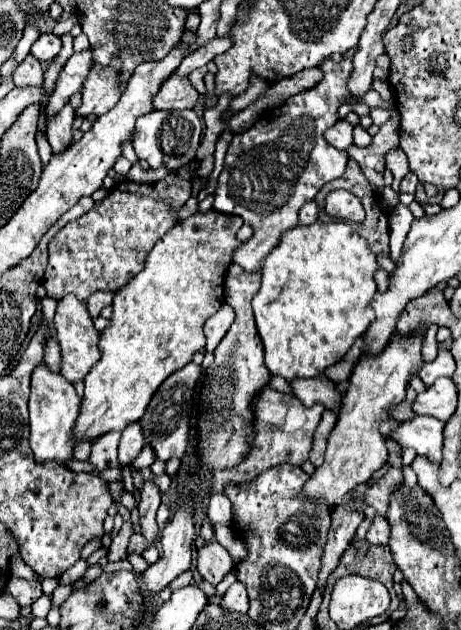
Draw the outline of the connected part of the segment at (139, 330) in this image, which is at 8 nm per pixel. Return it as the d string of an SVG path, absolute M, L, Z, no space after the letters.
M209 210L207 214L197 212L185 220L179 220L153 246L141 274L137 274L129 286L123 286L123 290L115 294L113 316L99 338L101 358L85 376L81 414L75 424L75 444L85 438L93 442L107 432L121 432L125 426L137 422L145 414L145 408L161 382L175 370L189 364L191 356L205 346L203 324L223 306L223 280L227 266L231 264L233 250L241 246L235 238L241 226L241 218L231 214L215 214L215 210Z

